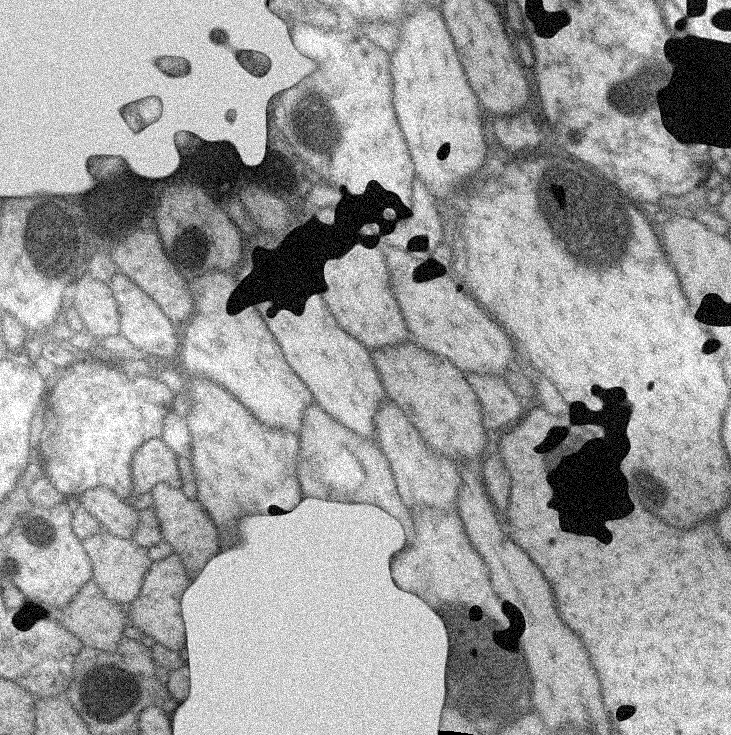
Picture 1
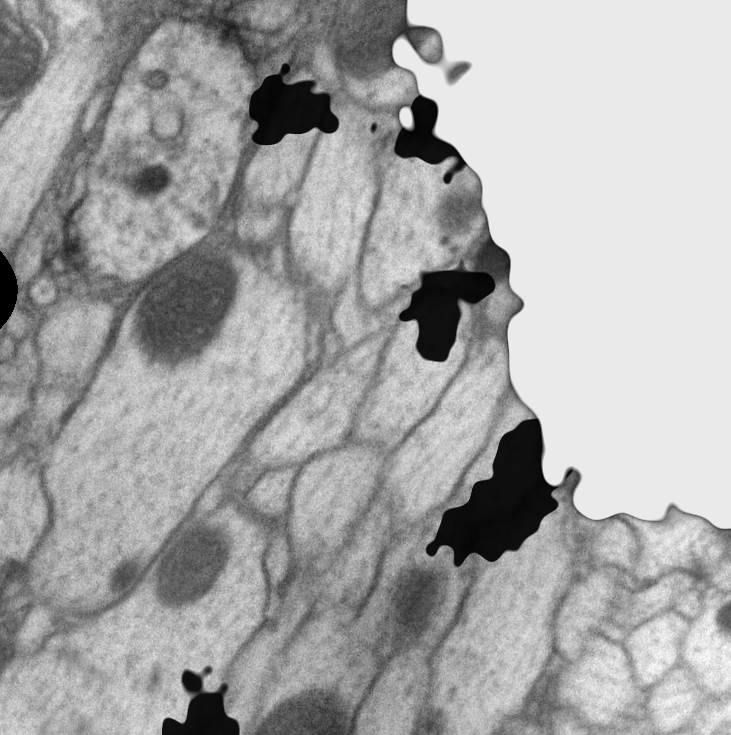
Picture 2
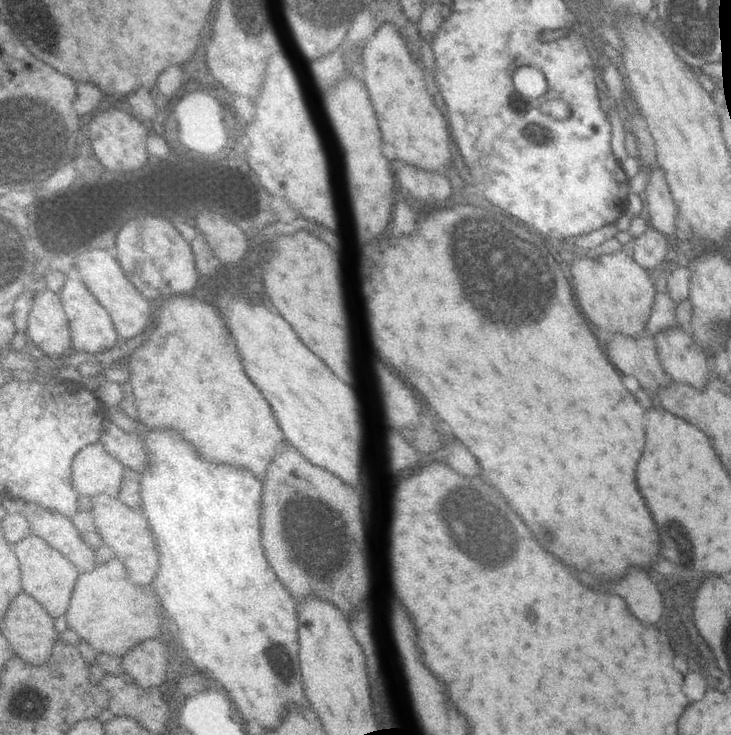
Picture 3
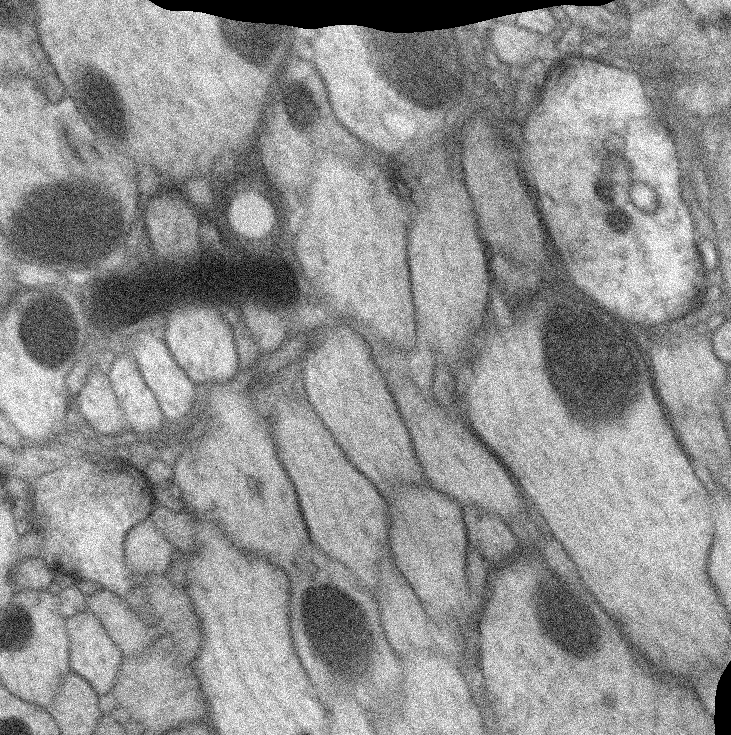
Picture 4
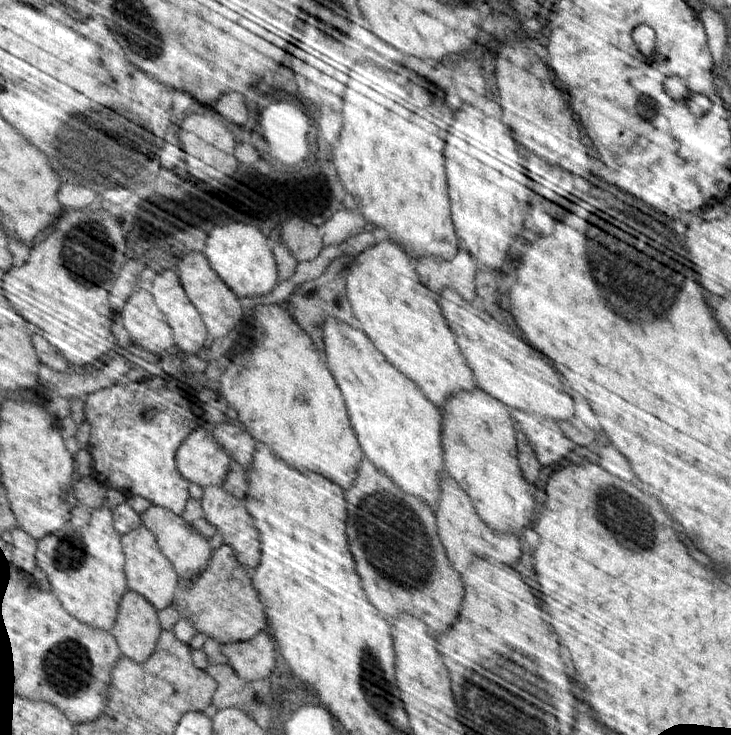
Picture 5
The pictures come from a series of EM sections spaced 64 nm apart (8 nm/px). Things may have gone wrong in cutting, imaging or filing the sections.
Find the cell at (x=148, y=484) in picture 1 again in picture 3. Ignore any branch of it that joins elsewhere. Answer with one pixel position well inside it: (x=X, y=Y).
(x=98, y=475)

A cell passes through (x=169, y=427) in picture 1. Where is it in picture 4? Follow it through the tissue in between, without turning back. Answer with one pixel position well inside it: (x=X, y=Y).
(x=181, y=528)

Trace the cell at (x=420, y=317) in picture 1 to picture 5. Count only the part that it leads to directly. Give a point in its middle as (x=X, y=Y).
(x=506, y=368)

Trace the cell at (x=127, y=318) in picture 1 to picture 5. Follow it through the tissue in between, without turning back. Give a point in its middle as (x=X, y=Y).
(x=169, y=291)

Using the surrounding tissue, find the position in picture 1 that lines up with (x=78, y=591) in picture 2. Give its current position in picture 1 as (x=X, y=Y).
(x=697, y=506)

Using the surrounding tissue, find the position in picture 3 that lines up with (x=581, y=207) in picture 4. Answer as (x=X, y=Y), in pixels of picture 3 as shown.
(x=492, y=120)

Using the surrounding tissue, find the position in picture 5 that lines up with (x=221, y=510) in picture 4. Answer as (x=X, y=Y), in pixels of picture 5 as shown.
(x=268, y=420)

